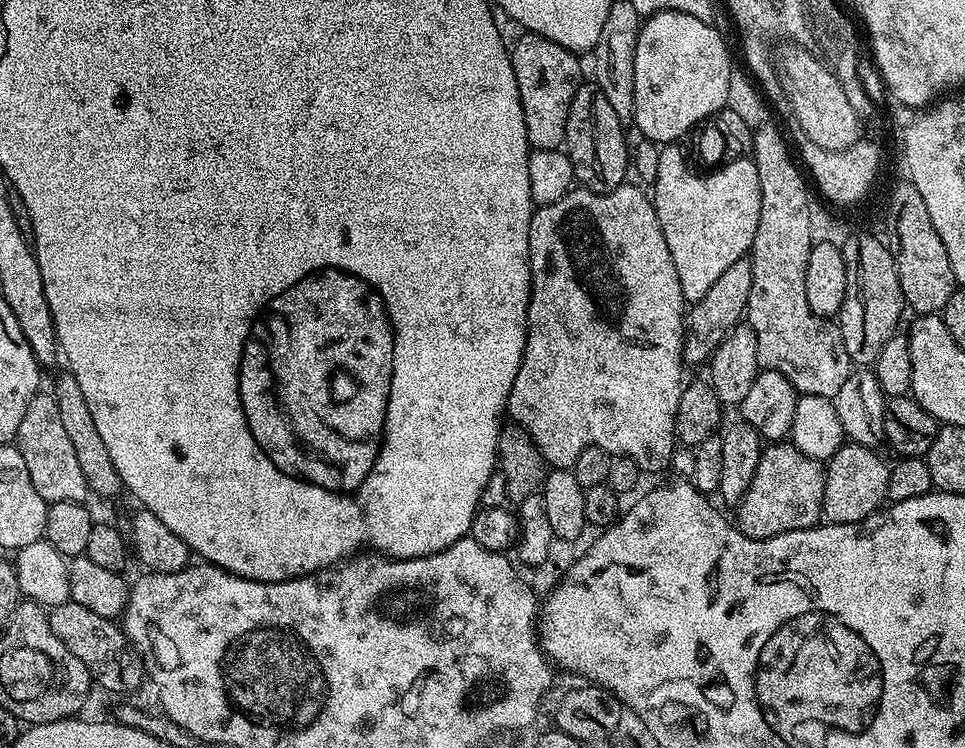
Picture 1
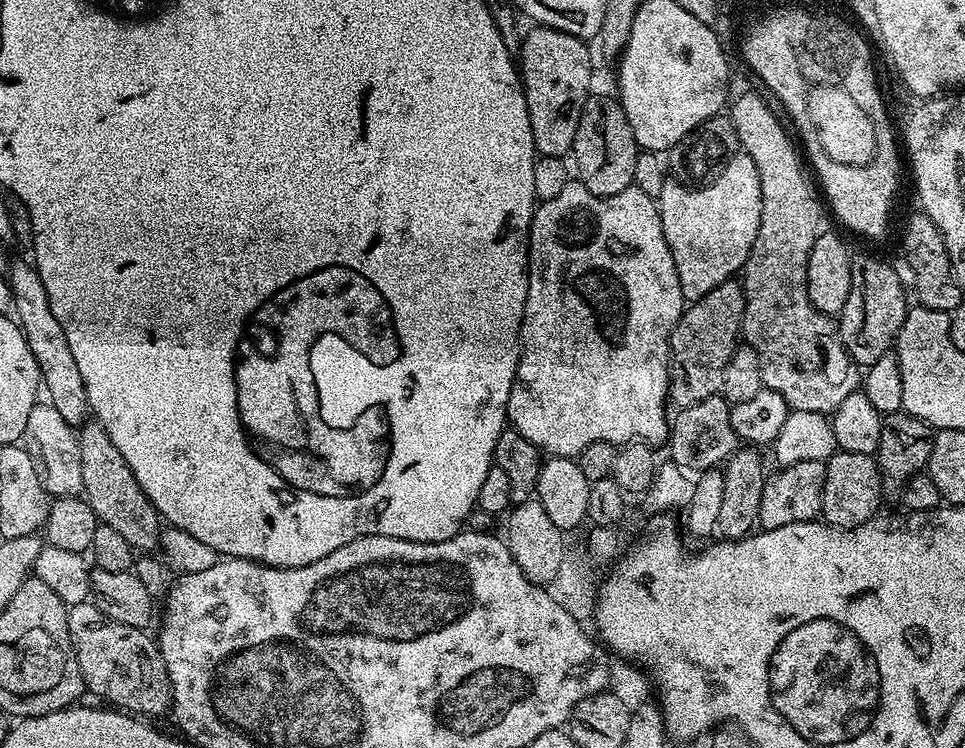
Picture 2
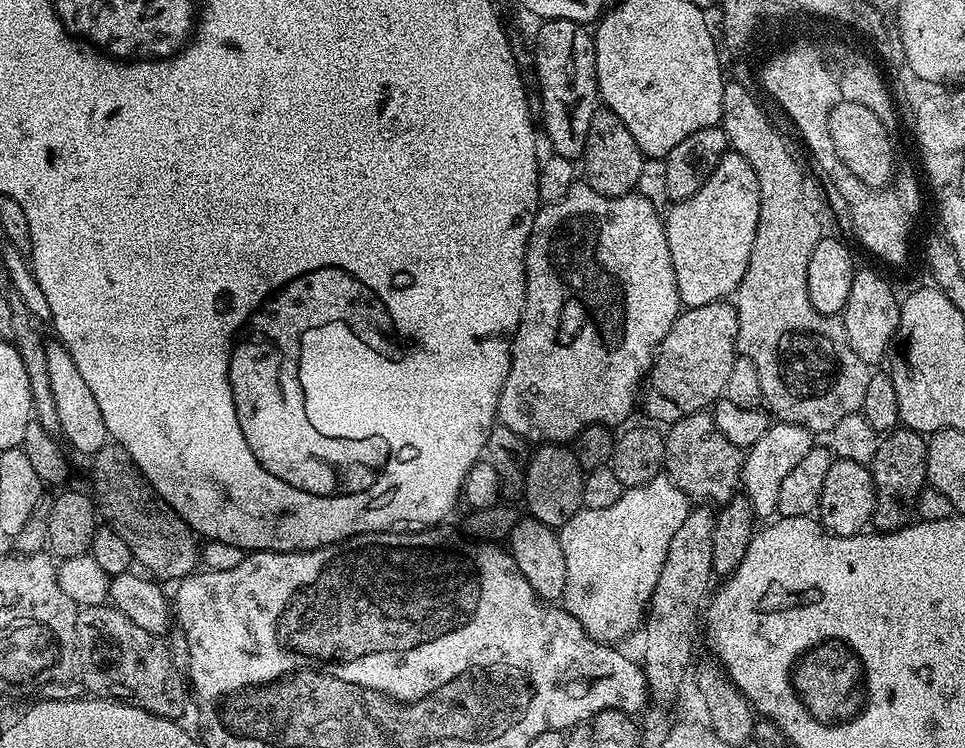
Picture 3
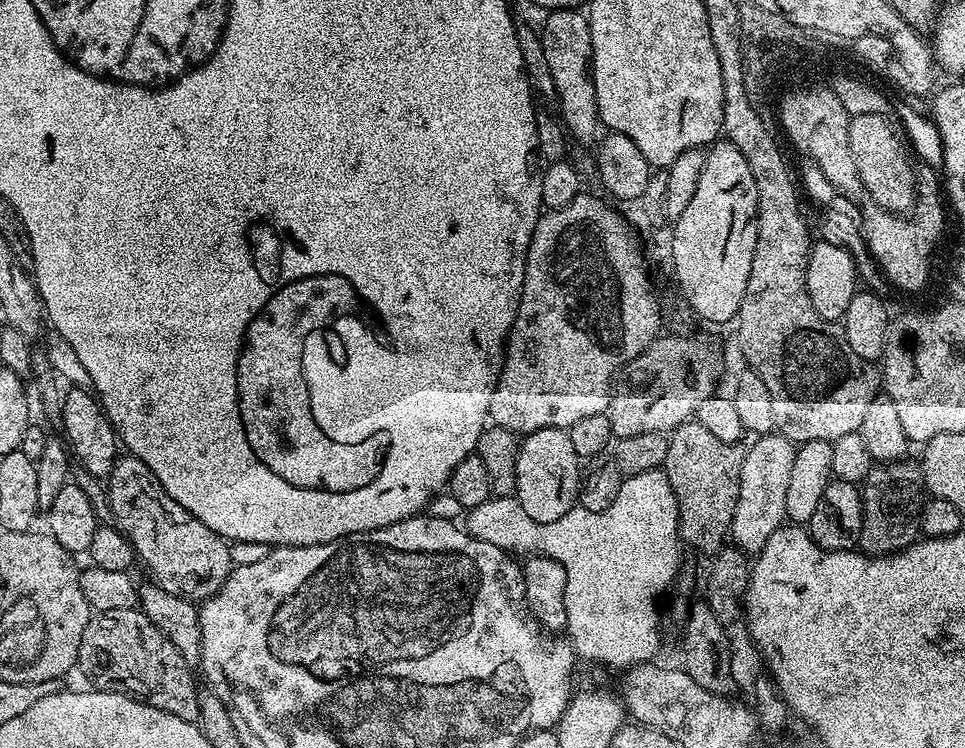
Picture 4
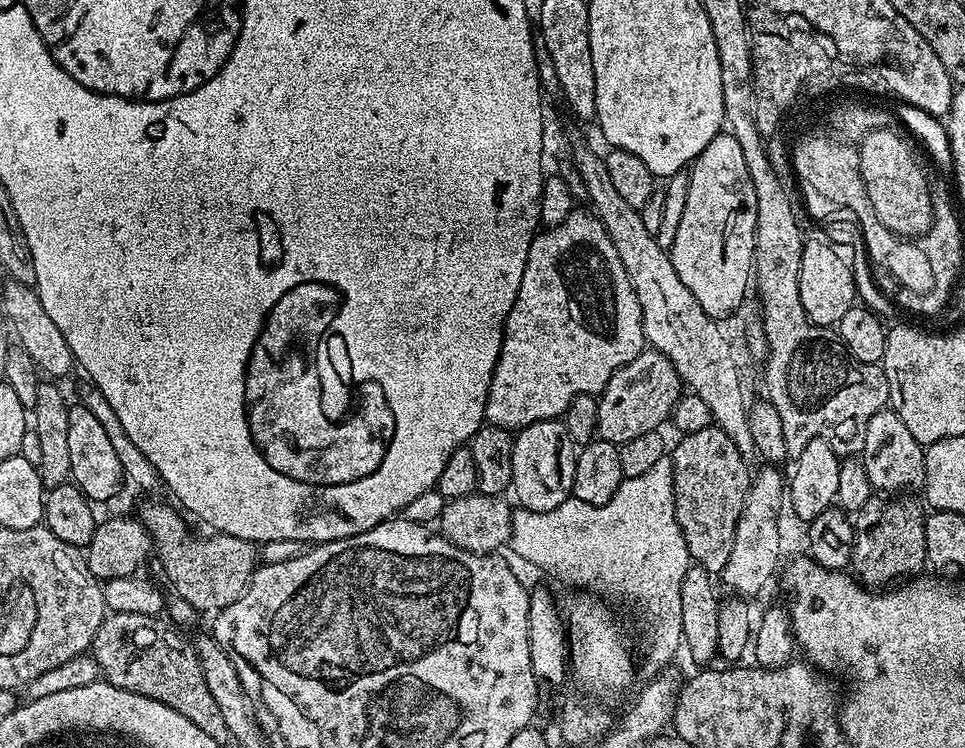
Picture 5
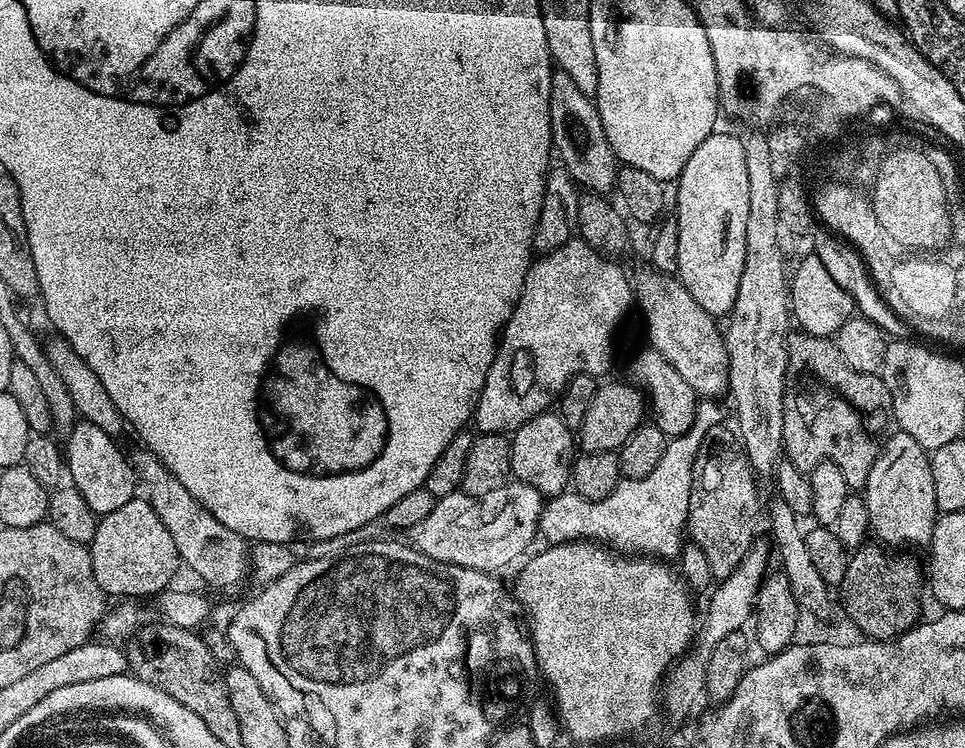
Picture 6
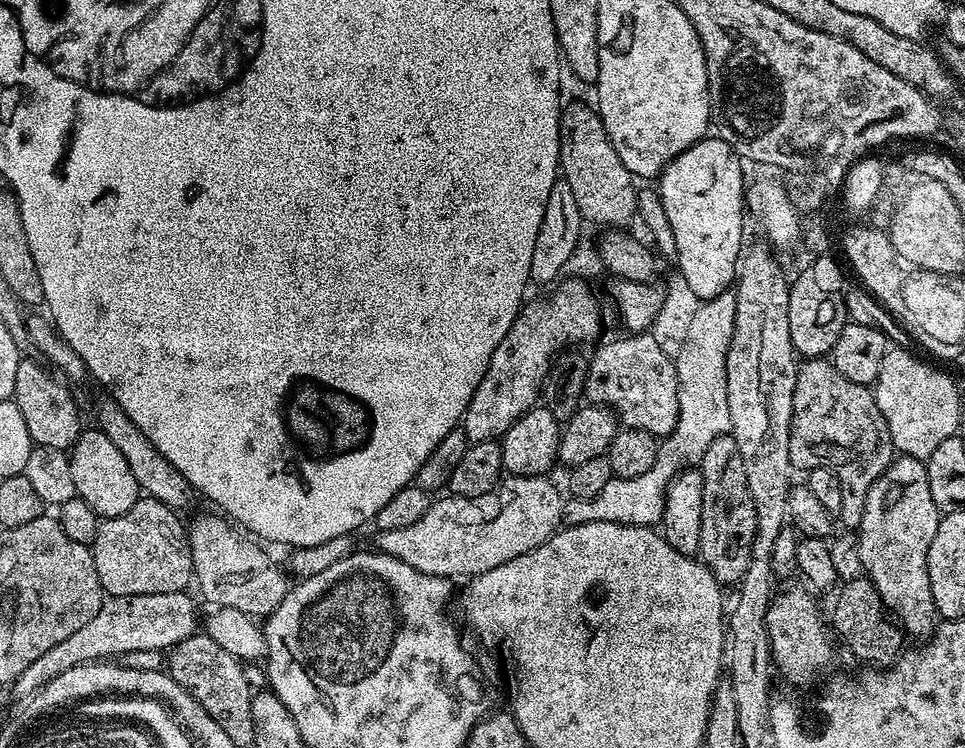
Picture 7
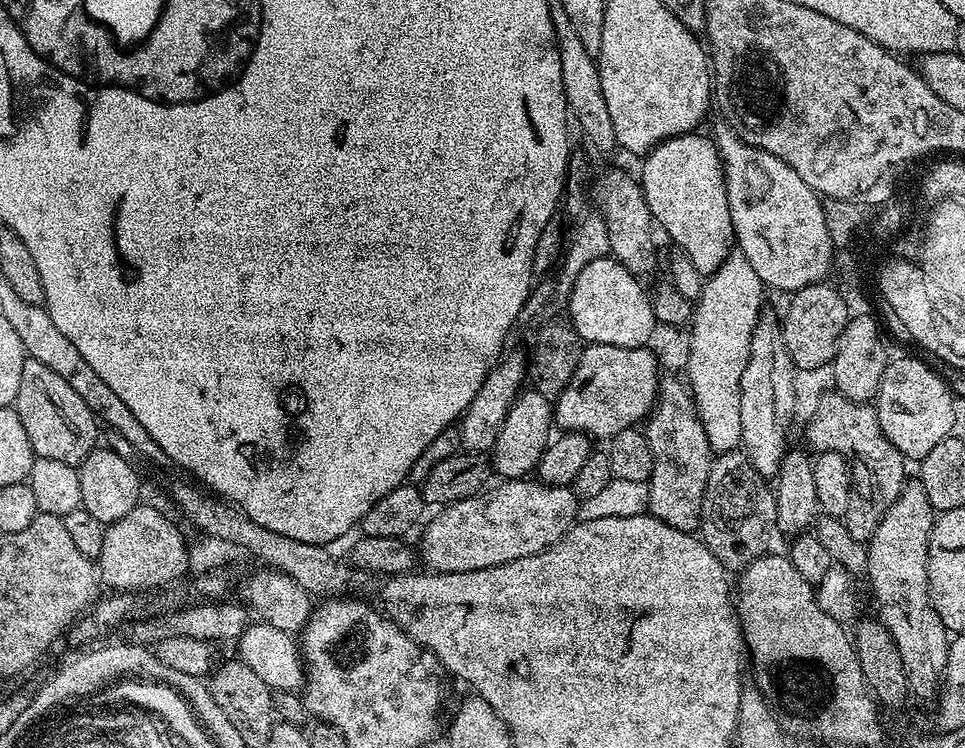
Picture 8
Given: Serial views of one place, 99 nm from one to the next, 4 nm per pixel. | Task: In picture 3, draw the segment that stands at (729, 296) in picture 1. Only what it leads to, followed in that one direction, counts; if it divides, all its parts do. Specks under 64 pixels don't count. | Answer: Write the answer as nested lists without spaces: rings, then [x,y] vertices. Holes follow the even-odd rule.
[[[728,300],[710,302],[706,306],[684,308],[679,318],[670,326],[670,334],[662,338],[656,359],[648,369],[646,387],[642,392],[642,408],[652,420],[661,420],[664,426],[671,426],[684,416],[711,409],[716,401],[724,396],[724,387],[730,382],[730,370],[738,355],[736,339],[738,338],[738,314],[735,303]]]

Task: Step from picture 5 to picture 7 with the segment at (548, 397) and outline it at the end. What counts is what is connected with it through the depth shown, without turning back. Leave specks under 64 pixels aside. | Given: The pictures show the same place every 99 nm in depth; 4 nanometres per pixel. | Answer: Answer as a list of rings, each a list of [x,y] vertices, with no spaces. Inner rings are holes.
[[[565,279],[552,300],[543,304],[536,300],[521,307],[506,338],[498,342],[498,350],[490,358],[490,366],[464,412],[462,427],[473,444],[499,441],[522,414],[537,407],[538,397],[548,378],[552,361],[573,346],[584,346],[600,332],[600,300],[588,289],[584,280]],[[565,283],[565,284],[564,284]],[[564,284],[564,285],[563,285]]]

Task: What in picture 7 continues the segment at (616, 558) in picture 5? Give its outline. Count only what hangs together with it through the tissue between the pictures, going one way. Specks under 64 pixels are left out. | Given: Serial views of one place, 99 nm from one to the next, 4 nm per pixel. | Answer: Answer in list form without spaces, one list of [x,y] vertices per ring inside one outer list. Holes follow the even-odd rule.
[[[729,290],[718,294],[712,300],[699,305],[699,315],[692,322],[690,340],[680,360],[678,374],[678,400],[680,417],[676,430],[659,441],[656,461],[646,474],[625,480],[613,479],[606,487],[589,500],[569,499],[565,503],[563,519],[568,524],[581,524],[591,520],[605,520],[619,524],[656,526],[664,519],[664,508],[668,504],[668,493],[681,472],[699,465],[706,454],[706,446],[714,438],[727,436],[732,431],[730,402],[726,394],[726,360],[734,334],[736,294]]]

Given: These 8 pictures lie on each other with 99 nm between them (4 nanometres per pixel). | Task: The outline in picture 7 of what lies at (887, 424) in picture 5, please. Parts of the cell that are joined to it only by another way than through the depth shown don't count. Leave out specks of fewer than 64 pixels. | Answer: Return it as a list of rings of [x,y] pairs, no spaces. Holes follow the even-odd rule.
[[[897,455],[892,465],[870,486],[858,529],[858,554],[862,558],[866,579],[878,590],[880,601],[890,613],[891,619],[911,639],[913,636],[919,642],[927,641],[936,631],[938,623],[934,594],[930,590],[928,551],[930,542],[934,542],[934,534],[938,534],[941,515],[942,510],[934,502],[934,494],[930,494],[927,463],[913,456]]]

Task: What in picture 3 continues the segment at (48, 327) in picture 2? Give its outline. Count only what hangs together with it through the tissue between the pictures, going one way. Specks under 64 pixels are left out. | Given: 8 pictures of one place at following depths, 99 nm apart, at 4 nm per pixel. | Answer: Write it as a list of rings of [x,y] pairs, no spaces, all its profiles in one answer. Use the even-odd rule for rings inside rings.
[[[48,342],[45,346],[47,359],[47,373],[50,374],[50,389],[54,396],[55,409],[61,422],[60,436],[66,441],[67,447],[81,452],[85,458],[96,455],[104,445],[109,443],[110,437],[106,430],[106,422],[102,422],[102,410],[98,410],[98,402],[90,390],[89,384],[82,379],[78,366],[74,366],[74,358],[66,350],[66,346],[59,342]]]

